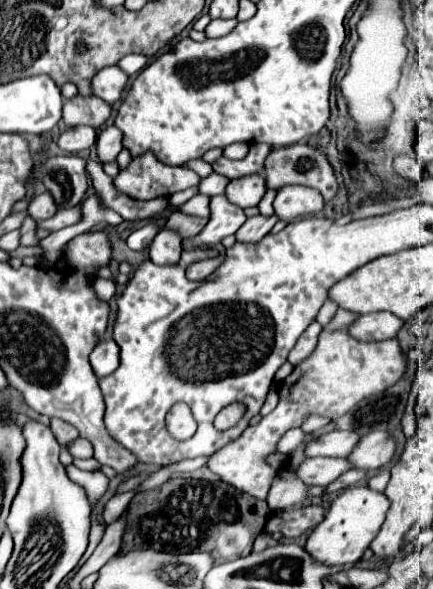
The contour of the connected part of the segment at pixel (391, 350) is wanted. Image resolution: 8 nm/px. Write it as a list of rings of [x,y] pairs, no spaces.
[[[345,330],[339,332],[321,332],[315,352],[295,366],[291,376],[279,384],[279,404],[277,408],[263,416],[259,424],[249,426],[235,442],[229,442],[219,452],[209,458],[209,468],[223,482],[235,486],[237,490],[251,494],[259,500],[267,498],[275,470],[263,462],[265,456],[277,450],[277,440],[295,426],[301,426],[309,414],[321,414],[329,420],[335,420],[349,412],[357,402],[365,400],[371,394],[379,394],[393,386],[407,368],[403,354],[399,354],[399,344],[395,340],[383,342],[355,342]]]

